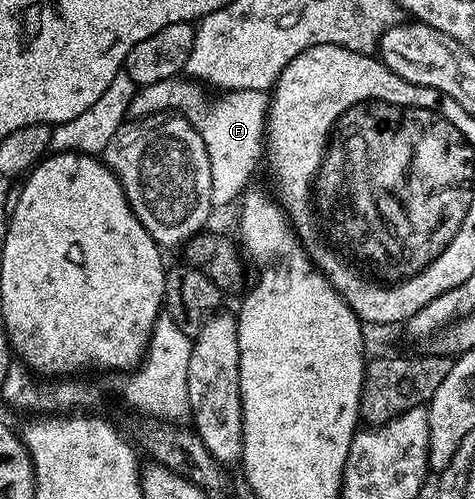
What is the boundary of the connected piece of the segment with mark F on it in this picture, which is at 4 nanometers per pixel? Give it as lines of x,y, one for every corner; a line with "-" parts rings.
177,75
170,79
162,79
158,83
139,86
128,108
128,117
139,119
141,117
149,117
155,113
175,111
196,128
198,135
204,140
206,155
210,159
210,199
212,200
212,207
213,210
220,211
220,209
226,208
227,205
233,204
232,206
235,206
243,198
246,190
249,188
248,180
251,179
252,172
256,169
256,164
259,161
261,164
262,152
266,147
266,126
268,123
268,103
270,97
262,89
258,91
233,89
217,96
220,98
211,105
203,91
205,92
195,80
189,79
184,75

